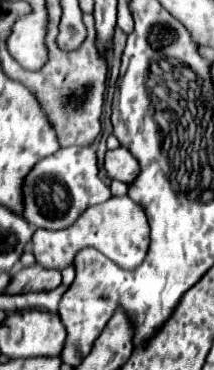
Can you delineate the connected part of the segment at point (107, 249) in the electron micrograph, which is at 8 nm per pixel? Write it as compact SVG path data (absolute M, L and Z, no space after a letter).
M127 195L125 197L111 197L105 203L89 207L73 225L59 229L59 231L47 231L37 229L33 235L33 255L37 263L45 269L57 269L73 263L73 257L83 247L95 247L103 255L107 255L111 261L115 261L123 269L137 269L147 255L149 247L149 225L147 217L137 203L133 203Z

